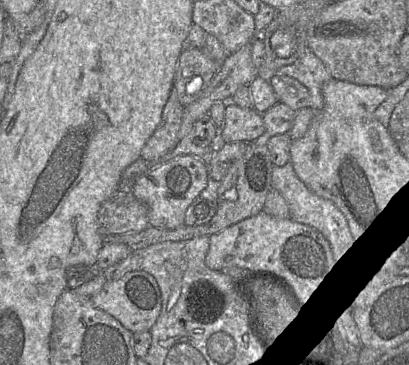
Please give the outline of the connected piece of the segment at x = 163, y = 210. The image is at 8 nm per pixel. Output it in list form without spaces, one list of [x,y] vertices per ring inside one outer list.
[[[181,155],[139,175],[132,181],[130,190],[147,207],[150,226],[175,229],[184,225],[187,208],[207,184],[208,166],[193,155]]]

